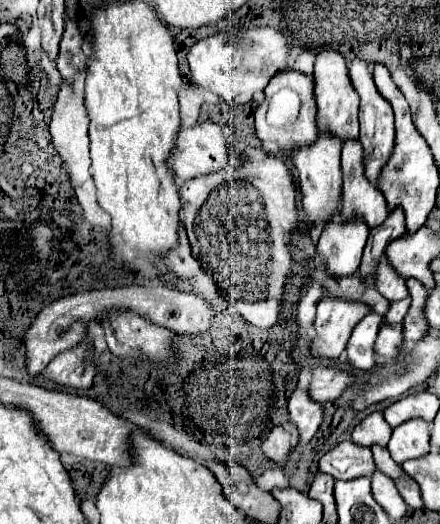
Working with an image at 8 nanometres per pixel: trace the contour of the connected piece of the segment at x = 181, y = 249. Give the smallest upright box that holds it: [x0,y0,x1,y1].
[161,222,201,278]

